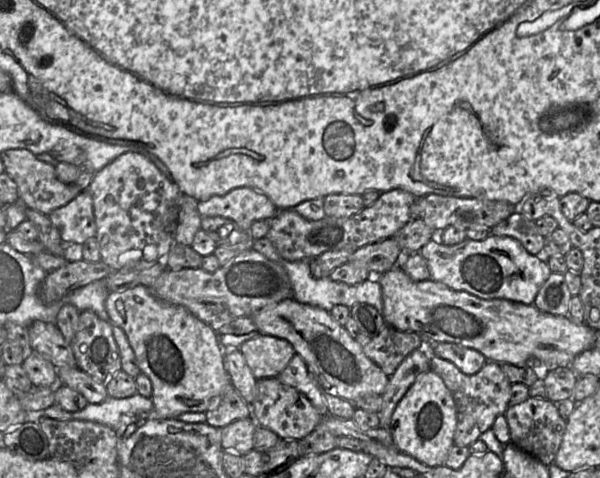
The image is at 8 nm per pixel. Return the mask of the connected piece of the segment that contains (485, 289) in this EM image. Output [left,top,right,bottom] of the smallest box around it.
[419,234,551,305]

